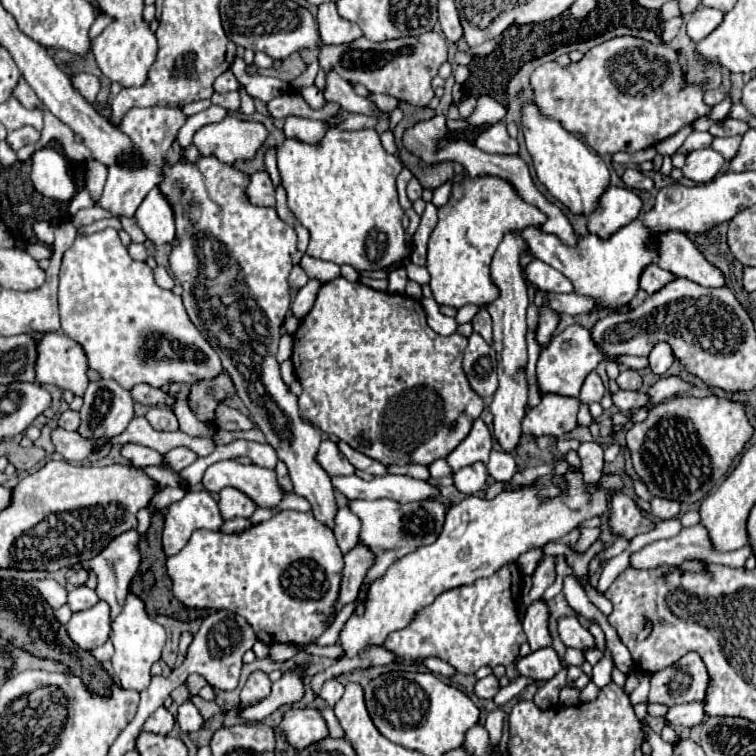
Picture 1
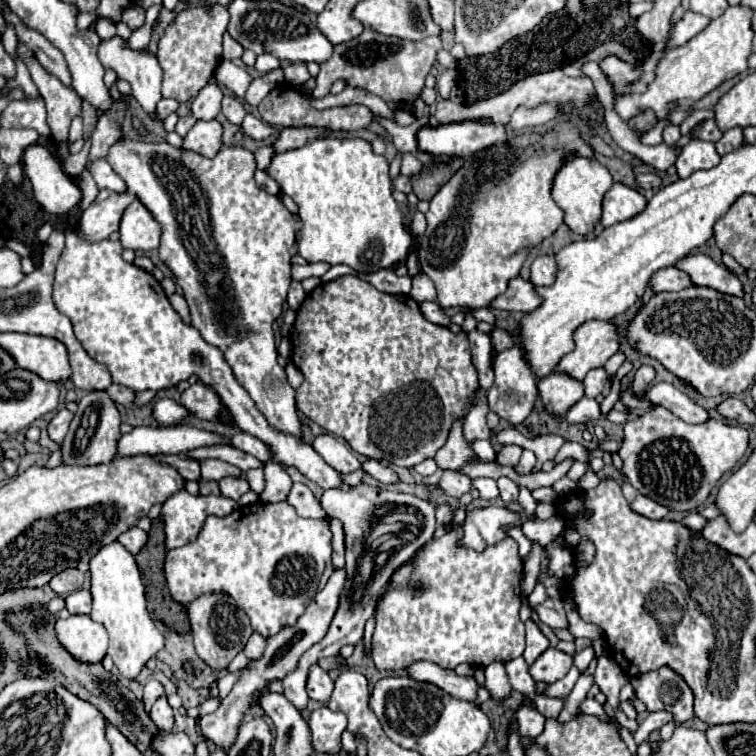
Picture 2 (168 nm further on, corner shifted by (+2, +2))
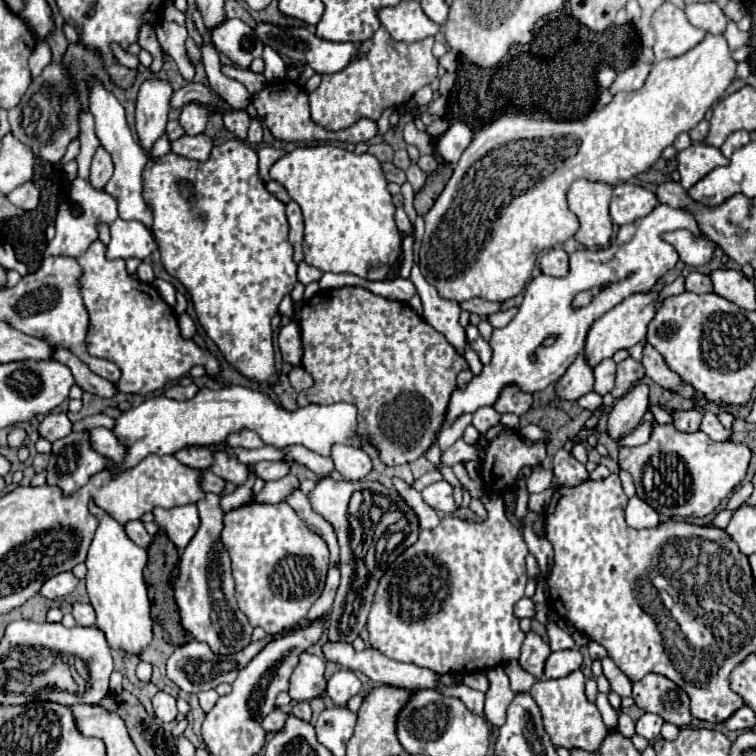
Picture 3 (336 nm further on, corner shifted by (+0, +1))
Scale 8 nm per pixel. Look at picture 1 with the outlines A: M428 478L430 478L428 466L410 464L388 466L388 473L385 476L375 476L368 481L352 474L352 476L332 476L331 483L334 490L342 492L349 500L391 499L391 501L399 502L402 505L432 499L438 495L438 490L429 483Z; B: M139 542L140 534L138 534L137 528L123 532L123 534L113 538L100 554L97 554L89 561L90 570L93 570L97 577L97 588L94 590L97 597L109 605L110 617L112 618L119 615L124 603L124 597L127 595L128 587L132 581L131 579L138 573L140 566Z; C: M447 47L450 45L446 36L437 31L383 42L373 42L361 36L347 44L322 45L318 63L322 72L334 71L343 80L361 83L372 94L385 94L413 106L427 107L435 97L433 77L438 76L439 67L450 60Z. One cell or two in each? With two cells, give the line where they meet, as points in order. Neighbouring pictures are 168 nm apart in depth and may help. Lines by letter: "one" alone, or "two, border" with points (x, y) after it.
A: two, border (388, 473), (403, 474), (427, 481)
B: one
C: one

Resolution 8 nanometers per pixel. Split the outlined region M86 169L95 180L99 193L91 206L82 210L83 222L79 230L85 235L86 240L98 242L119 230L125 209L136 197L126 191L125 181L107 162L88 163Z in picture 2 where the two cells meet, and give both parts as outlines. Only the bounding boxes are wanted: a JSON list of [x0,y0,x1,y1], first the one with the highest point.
[[86,161,126,192],[79,189,136,242]]

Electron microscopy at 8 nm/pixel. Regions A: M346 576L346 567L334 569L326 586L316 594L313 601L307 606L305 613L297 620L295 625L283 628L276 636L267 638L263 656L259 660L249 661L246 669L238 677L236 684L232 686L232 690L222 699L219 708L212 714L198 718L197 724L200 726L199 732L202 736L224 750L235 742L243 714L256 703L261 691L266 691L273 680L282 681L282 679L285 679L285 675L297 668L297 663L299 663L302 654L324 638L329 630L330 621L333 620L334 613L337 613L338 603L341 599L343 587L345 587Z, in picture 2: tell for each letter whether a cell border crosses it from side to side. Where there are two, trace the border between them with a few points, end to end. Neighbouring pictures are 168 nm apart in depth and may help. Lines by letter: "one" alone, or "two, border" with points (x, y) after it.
A: one

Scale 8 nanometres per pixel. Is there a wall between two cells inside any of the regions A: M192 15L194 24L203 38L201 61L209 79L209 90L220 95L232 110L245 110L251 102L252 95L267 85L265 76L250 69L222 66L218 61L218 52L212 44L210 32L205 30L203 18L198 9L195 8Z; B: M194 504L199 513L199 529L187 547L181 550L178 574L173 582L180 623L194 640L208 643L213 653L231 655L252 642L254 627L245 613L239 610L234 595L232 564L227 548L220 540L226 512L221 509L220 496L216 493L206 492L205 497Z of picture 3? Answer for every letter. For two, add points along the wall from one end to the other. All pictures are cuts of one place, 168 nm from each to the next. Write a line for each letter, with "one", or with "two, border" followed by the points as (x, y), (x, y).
A: two, border (222, 66), (221, 70), (226, 75), (238, 80), (251, 95)
B: one

